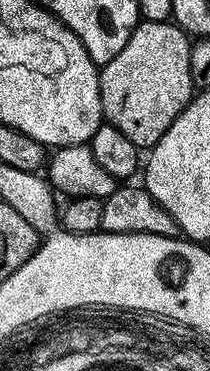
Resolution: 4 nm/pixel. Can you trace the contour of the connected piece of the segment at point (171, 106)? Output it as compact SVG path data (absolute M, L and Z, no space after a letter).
M140 20L126 41L126 46L122 46L122 51L99 69L100 101L104 120L122 130L122 134L126 134L126 138L130 138L136 148L150 150L154 147L162 138L162 134L170 130L174 118L178 118L178 114L182 114L184 107L192 100L194 89L190 78L191 49L192 40L189 33L179 24L167 20Z

